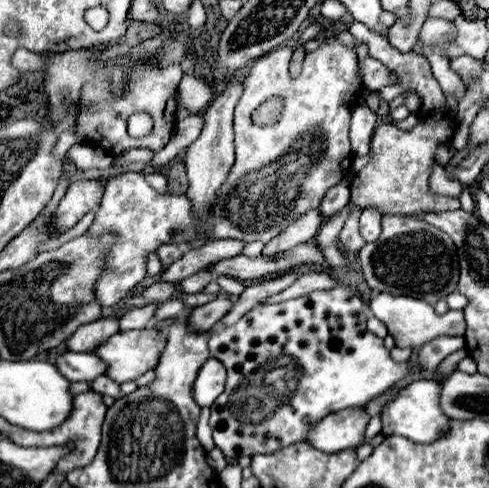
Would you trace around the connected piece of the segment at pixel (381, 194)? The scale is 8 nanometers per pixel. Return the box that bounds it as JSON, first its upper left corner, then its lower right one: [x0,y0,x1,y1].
[350,115,460,215]

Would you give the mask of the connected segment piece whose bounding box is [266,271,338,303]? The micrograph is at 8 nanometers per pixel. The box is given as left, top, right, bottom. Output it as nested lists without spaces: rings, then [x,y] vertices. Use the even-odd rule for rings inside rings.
[[[310,271],[302,277],[298,277],[288,289],[284,289],[282,293],[266,299],[266,303],[278,303],[278,301],[286,301],[286,299],[294,299],[294,297],[302,297],[302,295],[308,295],[312,291],[318,291],[318,289],[332,289],[336,287],[336,279],[332,279],[328,273],[322,273],[322,271]]]

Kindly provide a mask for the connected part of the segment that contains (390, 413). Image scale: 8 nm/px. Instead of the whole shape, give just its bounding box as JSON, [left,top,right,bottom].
[382,379,450,443]

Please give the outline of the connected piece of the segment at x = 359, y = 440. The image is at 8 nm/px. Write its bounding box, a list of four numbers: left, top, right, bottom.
[308,407,370,453]

